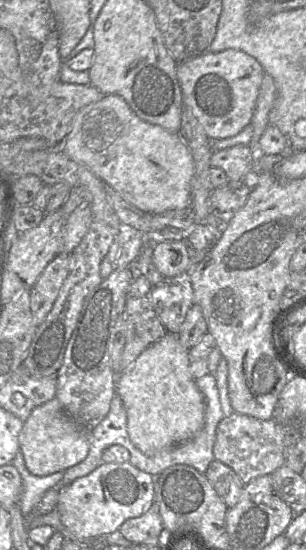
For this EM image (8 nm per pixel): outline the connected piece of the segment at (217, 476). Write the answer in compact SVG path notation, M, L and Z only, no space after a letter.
M214 459L205 475L227 508L238 503L245 485L229 466Z

